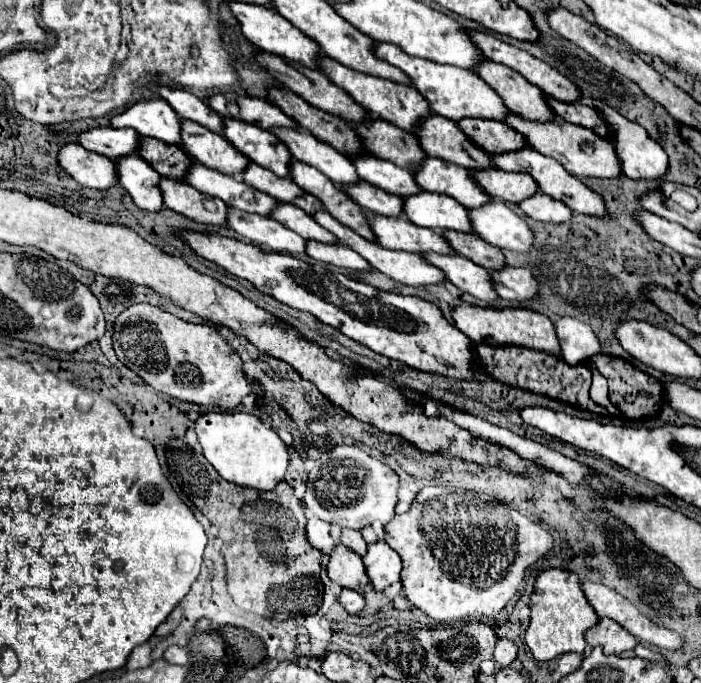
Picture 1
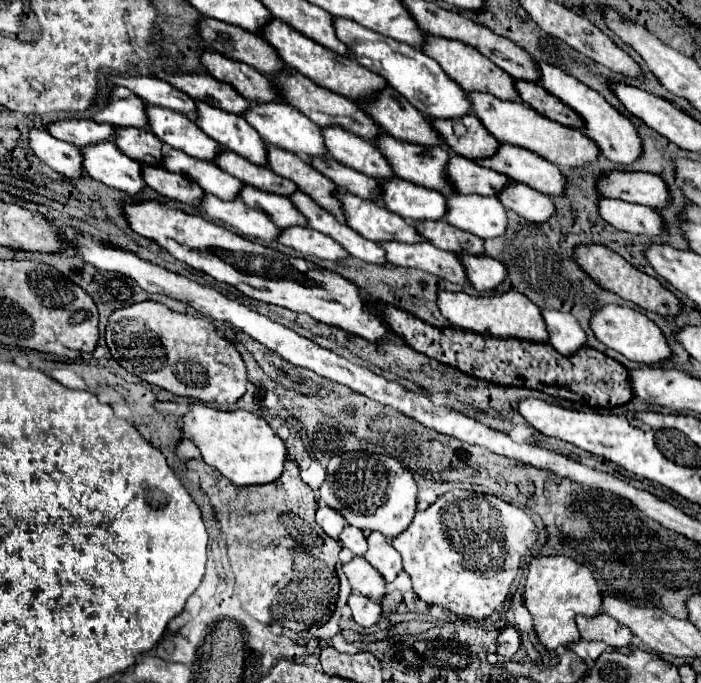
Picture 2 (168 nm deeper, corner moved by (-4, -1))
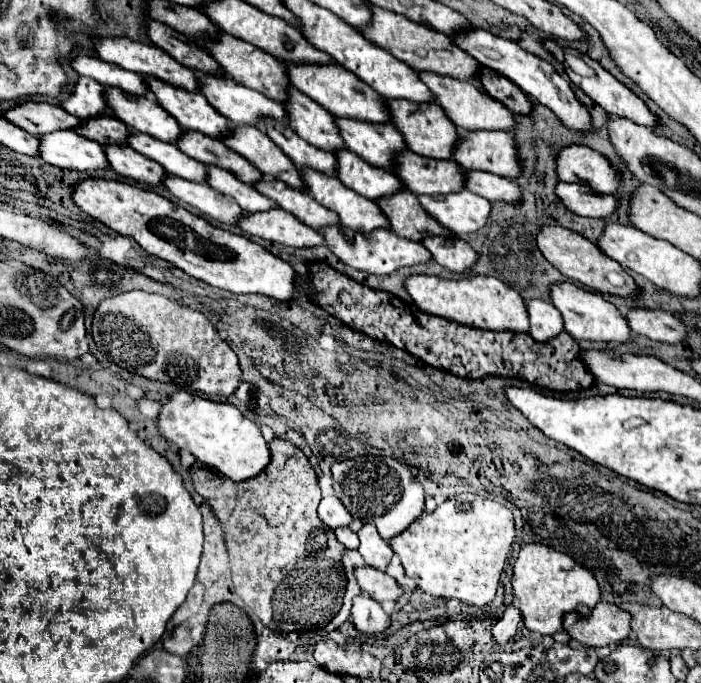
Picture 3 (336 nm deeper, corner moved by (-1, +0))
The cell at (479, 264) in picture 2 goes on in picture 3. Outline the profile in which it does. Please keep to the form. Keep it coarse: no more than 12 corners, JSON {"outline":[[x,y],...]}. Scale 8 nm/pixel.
{"outline":[[427,237],[421,243],[439,265],[465,275],[479,253],[459,237]]}

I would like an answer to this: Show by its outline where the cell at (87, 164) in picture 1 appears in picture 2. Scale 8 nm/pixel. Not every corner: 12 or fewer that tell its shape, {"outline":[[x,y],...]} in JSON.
{"outline":[[32,128],[28,146],[66,178],[82,176],[78,146]]}

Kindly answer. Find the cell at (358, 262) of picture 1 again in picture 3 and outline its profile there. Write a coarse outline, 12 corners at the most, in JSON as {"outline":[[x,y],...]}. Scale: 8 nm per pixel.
{"outline":[[279,207],[249,213],[241,229],[295,249],[325,243]]}

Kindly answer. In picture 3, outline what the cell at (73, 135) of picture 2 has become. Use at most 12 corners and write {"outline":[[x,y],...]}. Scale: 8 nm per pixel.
{"outline":[[33,101],[3,117],[33,135],[69,131],[81,119]]}

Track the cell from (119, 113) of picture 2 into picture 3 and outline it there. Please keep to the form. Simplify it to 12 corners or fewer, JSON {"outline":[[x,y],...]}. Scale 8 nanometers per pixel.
{"outline":[[81,77],[61,103],[83,121],[109,113],[105,85]]}

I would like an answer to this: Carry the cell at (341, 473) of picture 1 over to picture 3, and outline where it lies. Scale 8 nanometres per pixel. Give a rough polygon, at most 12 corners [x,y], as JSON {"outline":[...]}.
{"outline":[[393,457],[331,467],[347,511],[385,541],[423,511],[423,487]]}

